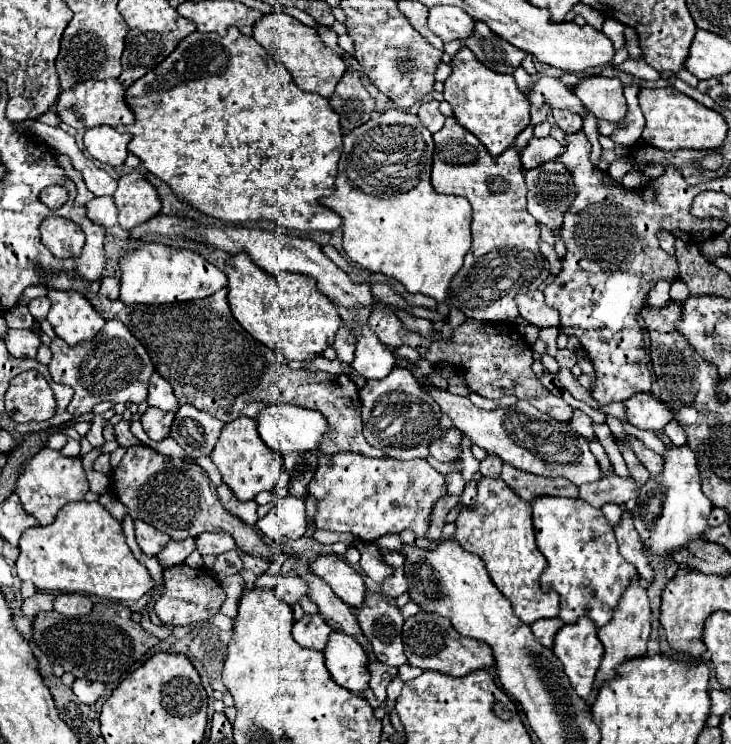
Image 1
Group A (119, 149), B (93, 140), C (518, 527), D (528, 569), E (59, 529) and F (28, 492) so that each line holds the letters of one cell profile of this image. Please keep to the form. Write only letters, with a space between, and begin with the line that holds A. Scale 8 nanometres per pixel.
A B
C D
E
F

